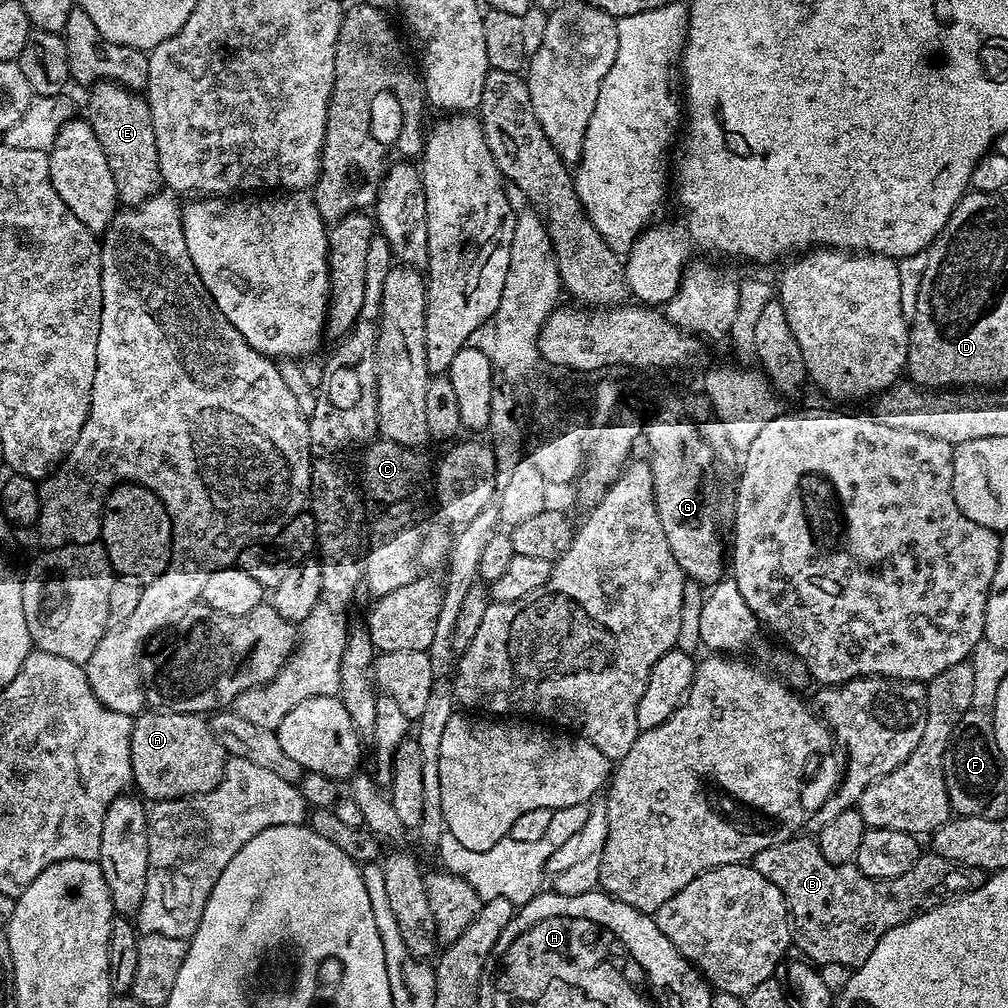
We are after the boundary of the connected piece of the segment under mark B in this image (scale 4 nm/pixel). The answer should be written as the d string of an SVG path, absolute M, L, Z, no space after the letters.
M793 838L781 844L766 846L766 850L752 857L750 864L758 870L758 874L762 874L762 878L774 882L778 890L782 890L784 901L788 903L788 910L794 921L795 947L800 947L809 956L807 959L816 966L842 962L842 966L847 968L853 970L859 968L866 962L866 958L870 958L870 954L874 954L874 946L878 946L880 939L890 930L902 926L906 921L913 920L915 916L921 916L942 903L955 900L957 896L963 896L965 892L981 888L989 877L989 873L982 868L953 866L950 861L941 856L921 854L914 862L914 866L906 870L906 874L889 880L875 880L862 874L862 870L858 870L855 863L826 862L826 858L822 858L820 853L820 845L815 839L800 839Z

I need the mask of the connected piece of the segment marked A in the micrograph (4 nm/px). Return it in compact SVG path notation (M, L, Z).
M145 710L132 721L130 758L135 791L145 801L155 802L214 790L224 773L226 753L218 738L214 738L209 721L203 715Z

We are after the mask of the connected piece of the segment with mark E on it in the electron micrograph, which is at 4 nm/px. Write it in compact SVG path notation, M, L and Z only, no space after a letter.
M109 80L91 85L88 92L86 119L94 130L94 138L106 154L110 174L114 174L116 198L121 205L135 206L146 202L161 191L162 181L158 166L158 138L154 138L154 118L147 99L139 91L123 88Z

